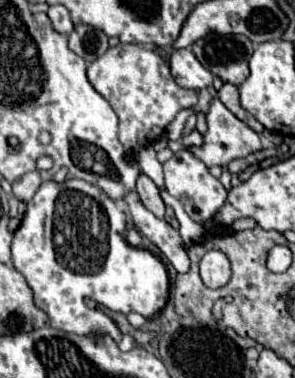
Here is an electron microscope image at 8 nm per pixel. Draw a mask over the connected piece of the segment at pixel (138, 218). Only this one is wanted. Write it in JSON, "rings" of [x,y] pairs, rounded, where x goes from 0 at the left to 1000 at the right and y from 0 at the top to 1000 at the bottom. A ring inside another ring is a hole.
{"rings":[[[458,505],[424,521],[424,537],[478,622],[505,627],[607,722],[641,717],[641,680],[634,680],[634,659],[607,611],[586,606],[559,579],[532,579],[512,558],[498,558]]]}

